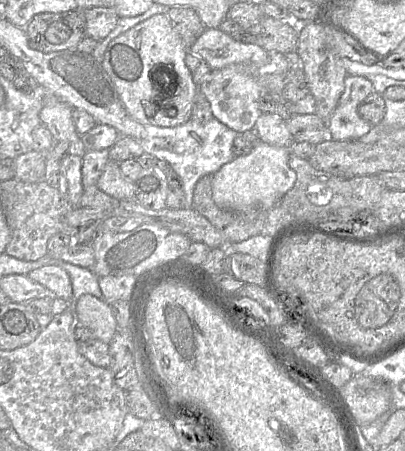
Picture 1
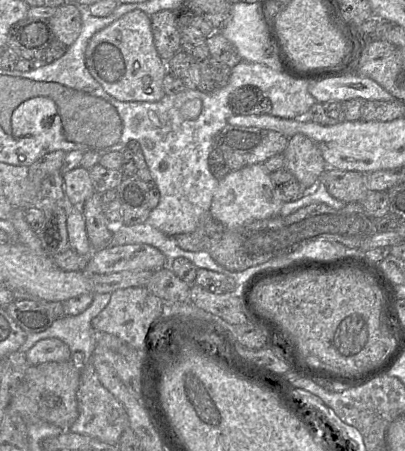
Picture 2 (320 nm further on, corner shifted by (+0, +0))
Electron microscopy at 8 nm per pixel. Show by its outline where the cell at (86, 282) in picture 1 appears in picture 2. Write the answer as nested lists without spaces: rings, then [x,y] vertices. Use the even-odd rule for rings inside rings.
[[[111,293],[94,294],[85,311],[78,315],[59,317],[44,331],[27,334],[25,342],[17,351],[27,352],[42,339],[58,338],[68,345],[71,361],[82,370],[85,364],[91,362],[96,348],[97,331],[92,327],[92,320],[108,305],[110,298]]]

